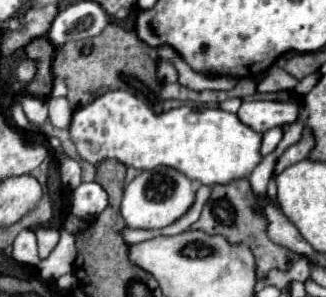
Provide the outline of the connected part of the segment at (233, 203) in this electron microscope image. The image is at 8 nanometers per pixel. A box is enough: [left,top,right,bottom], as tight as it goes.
[192,177,304,279]

